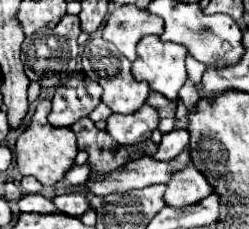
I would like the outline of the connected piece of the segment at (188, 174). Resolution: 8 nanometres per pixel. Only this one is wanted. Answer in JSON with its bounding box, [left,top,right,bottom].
[163,165,213,209]

